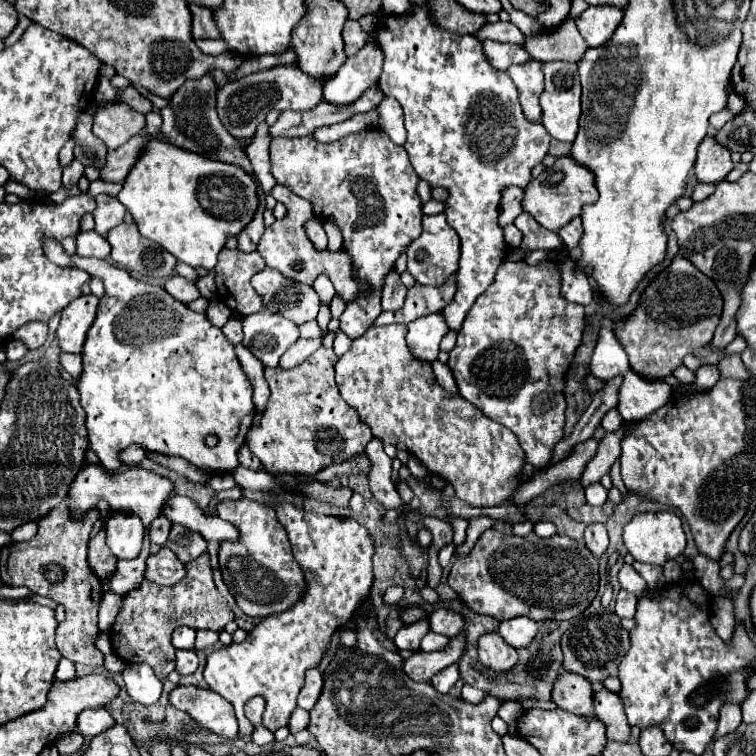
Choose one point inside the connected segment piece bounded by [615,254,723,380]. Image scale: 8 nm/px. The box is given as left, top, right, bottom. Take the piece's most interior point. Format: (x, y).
(679, 311)

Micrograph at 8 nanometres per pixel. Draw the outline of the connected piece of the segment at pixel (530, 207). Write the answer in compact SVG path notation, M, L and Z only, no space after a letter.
M561 156L553 166L545 168L537 178L529 182L521 206L523 212L531 214L543 228L557 232L569 220L581 216L581 206L595 200L597 200L597 188L593 188L593 174L589 174L589 170L581 170L581 166L573 162L573 158Z

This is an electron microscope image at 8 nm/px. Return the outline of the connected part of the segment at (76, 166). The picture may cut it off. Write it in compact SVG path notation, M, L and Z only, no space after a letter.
M73 160L65 170L63 170L63 186L67 188L67 184L77 184L79 182L79 178L83 176L83 166L77 162L77 160Z

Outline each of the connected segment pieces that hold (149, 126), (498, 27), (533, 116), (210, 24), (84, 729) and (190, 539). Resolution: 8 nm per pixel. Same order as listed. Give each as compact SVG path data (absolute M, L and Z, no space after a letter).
M149 112L145 118L147 118L145 130L149 134L153 134L153 136L159 136L159 128L161 128L161 116L159 116L159 112Z
M497 22L497 24L485 24L477 34L473 34L481 40L497 40L497 42L513 42L513 44L523 44L525 36L513 22Z
M529 60L525 64L511 66L507 72L519 90L519 102L525 110L525 116L531 122L539 122L541 120L539 96L543 92L543 62Z
M189 6L193 14L193 38L221 38L221 32L213 20L213 14L201 6Z
M105 708L83 710L77 718L77 730L87 738L93 738L93 736L97 736L113 726L115 726L115 720L109 714L109 710L105 710Z
M179 524L171 526L165 546L169 550L173 550L181 562L191 562L207 550L207 542L205 542L205 538L201 538L201 534L189 530L185 526L179 526Z

